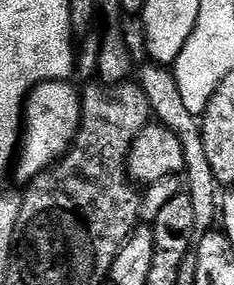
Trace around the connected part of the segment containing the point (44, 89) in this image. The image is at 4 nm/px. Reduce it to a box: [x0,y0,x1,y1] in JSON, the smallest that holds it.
[16,79,82,181]

